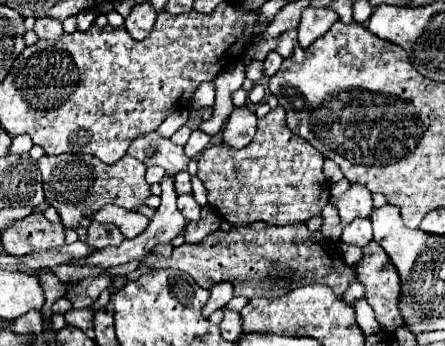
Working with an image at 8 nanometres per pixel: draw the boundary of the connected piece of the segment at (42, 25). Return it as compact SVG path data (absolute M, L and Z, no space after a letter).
M42 17L42 19L36 19L34 23L34 29L32 29L38 39L60 39L62 37L62 23L56 21L56 19L48 19L48 17Z

